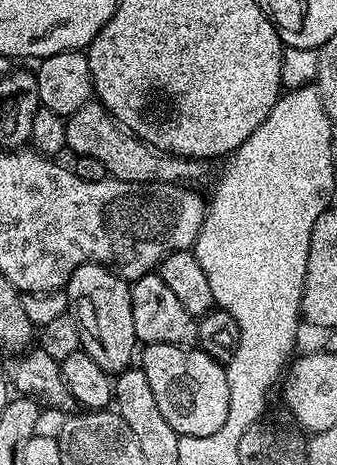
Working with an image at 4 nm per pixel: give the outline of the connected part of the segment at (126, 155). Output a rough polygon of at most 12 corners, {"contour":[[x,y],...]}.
{"contour":[[90,99],[65,148],[115,181],[192,186],[200,160],[160,153]]}

